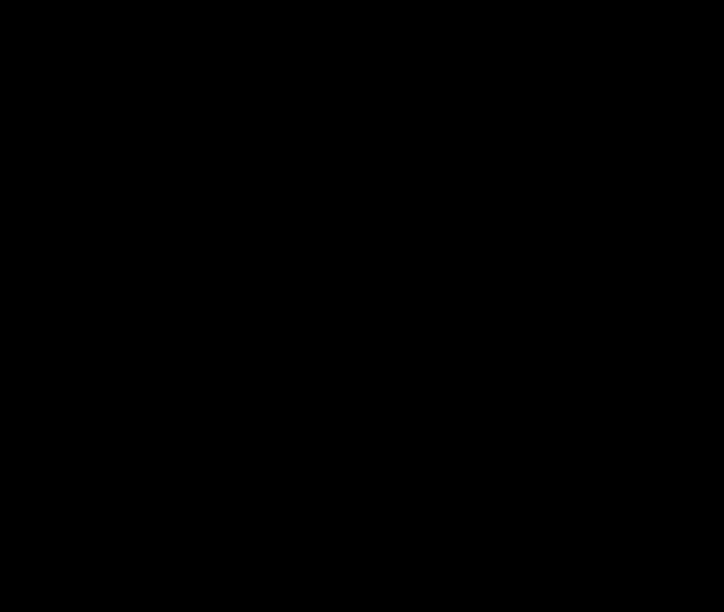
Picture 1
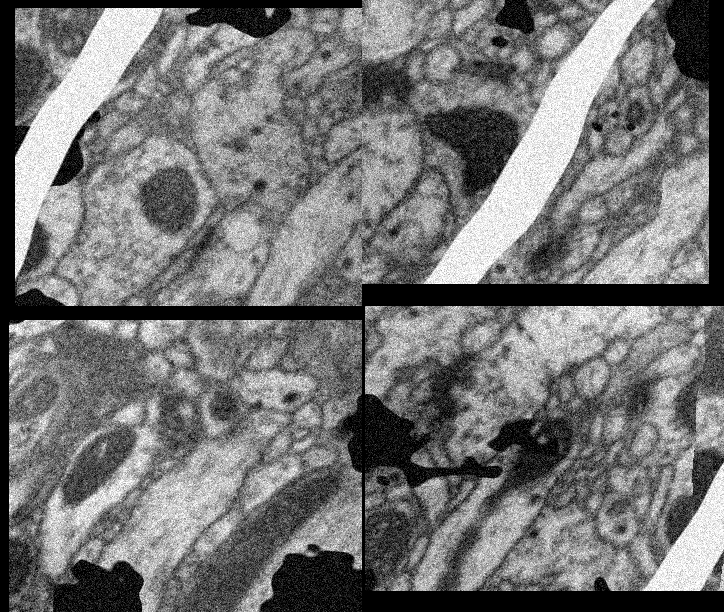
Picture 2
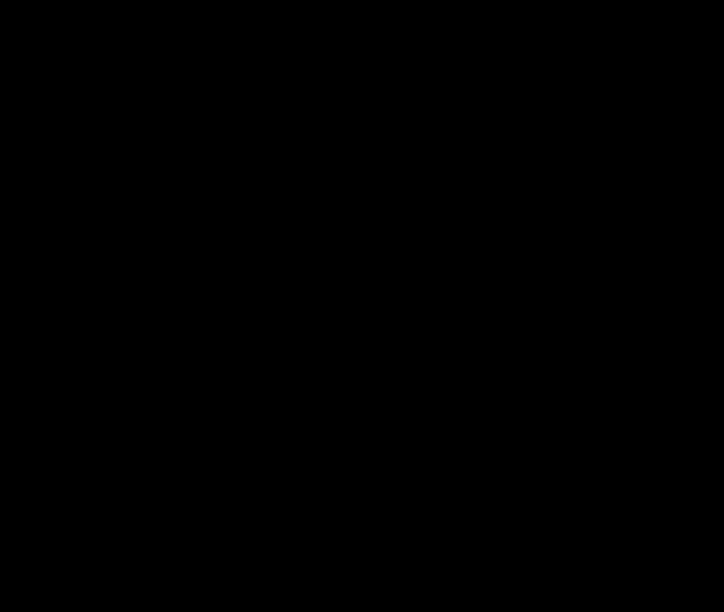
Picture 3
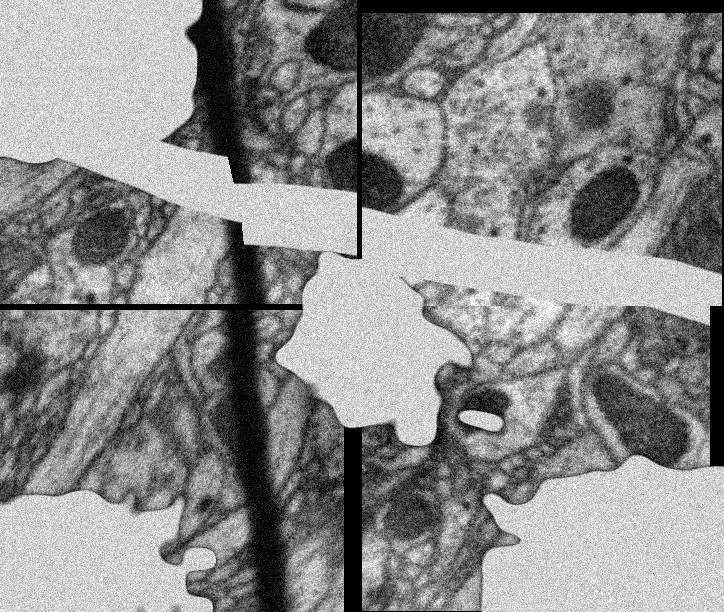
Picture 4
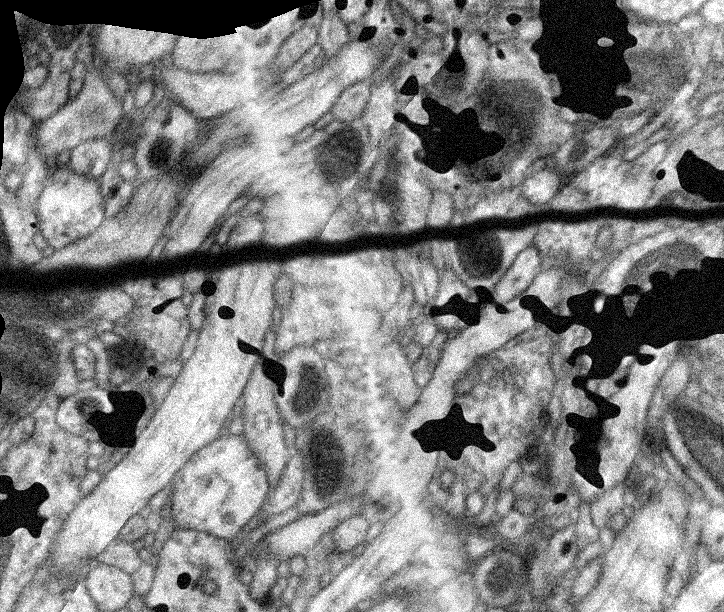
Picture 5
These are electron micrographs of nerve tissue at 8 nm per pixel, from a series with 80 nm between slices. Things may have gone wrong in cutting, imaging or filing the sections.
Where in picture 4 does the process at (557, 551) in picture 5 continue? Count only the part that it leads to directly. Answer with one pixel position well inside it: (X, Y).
(458, 510)

